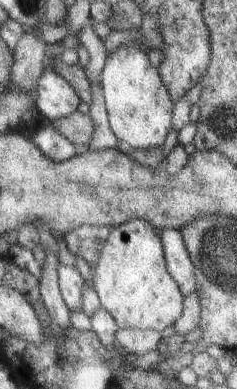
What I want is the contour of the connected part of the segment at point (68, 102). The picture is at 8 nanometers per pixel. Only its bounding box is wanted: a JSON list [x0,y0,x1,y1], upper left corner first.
[34,71,80,122]

